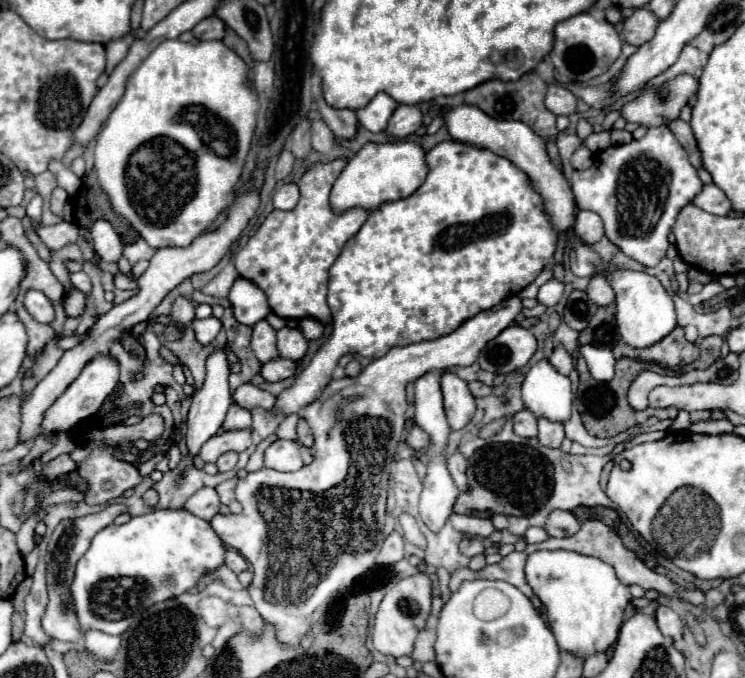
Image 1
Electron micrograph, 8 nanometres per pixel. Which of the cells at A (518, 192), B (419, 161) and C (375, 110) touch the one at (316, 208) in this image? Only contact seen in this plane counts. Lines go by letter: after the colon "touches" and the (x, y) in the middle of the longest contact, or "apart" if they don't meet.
A: touches (333, 264)
B: touches (330, 193)
C: apart

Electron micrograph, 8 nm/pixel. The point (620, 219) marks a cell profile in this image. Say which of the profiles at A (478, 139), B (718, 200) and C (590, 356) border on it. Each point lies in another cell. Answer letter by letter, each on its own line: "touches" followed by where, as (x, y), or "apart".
A: touches (572, 194)
B: touches (697, 193)
C: apart

